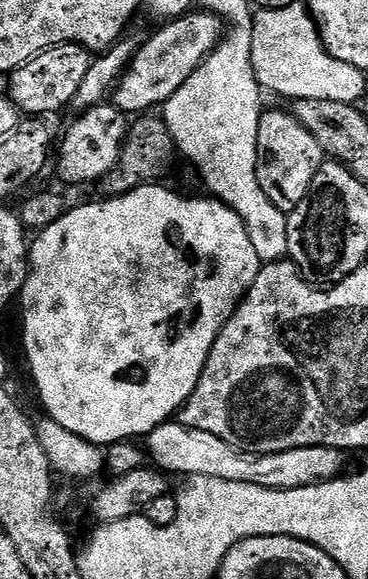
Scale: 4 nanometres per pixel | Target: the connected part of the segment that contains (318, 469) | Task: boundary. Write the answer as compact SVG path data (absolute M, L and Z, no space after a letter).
M170 421L168 423L159 423L152 428L153 432L149 435L149 443L147 442L147 455L151 460L154 468L160 469L170 476L176 477L176 475L185 475L184 477L192 477L198 475L199 477L215 477L216 479L222 479L223 481L239 481L240 483L246 483L247 485L259 485L261 488L269 489L295 489L305 488L309 484L326 483L328 480L338 479L347 470L347 459L349 459L348 452L341 450L338 447L331 446L304 446L303 449L289 449L284 450L283 453L275 454L263 454L256 455L245 449L239 449L239 445L231 445L231 441L223 441L223 437L215 437L215 433L203 433L203 429L191 429L187 425L183 425L180 421Z

